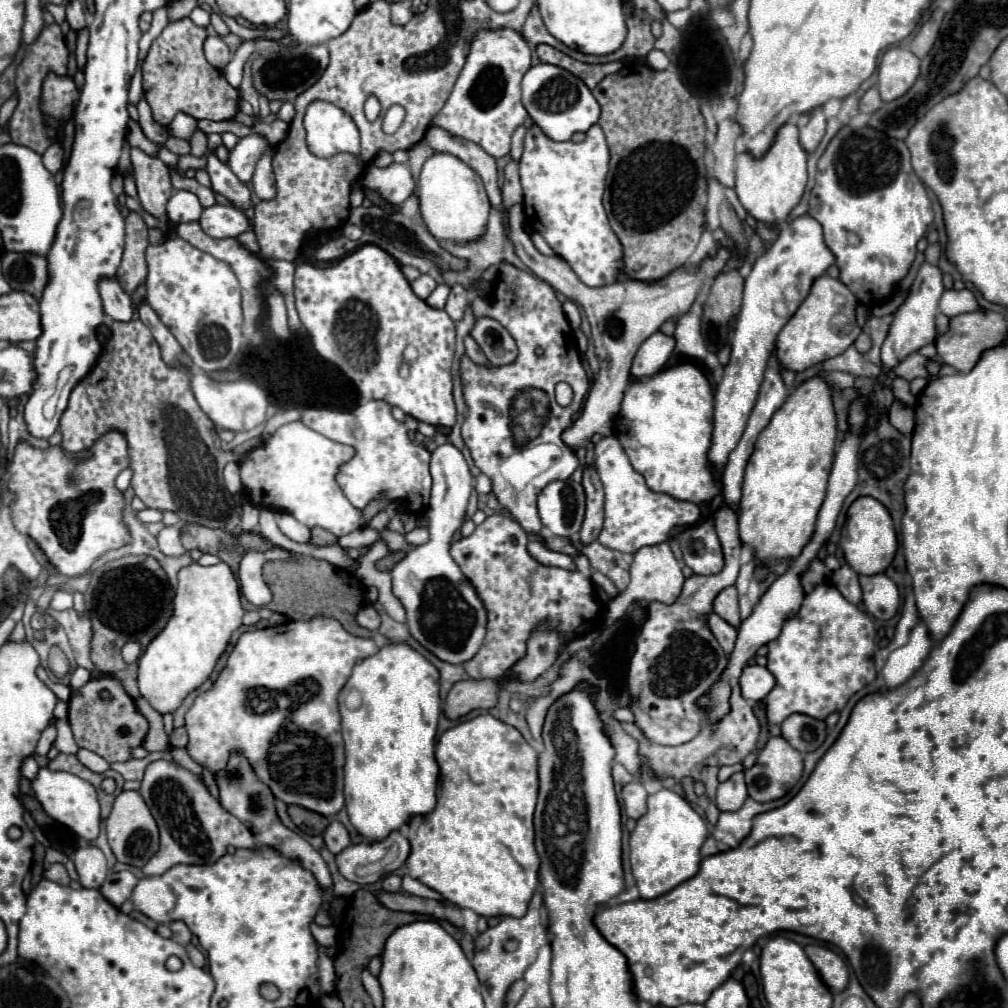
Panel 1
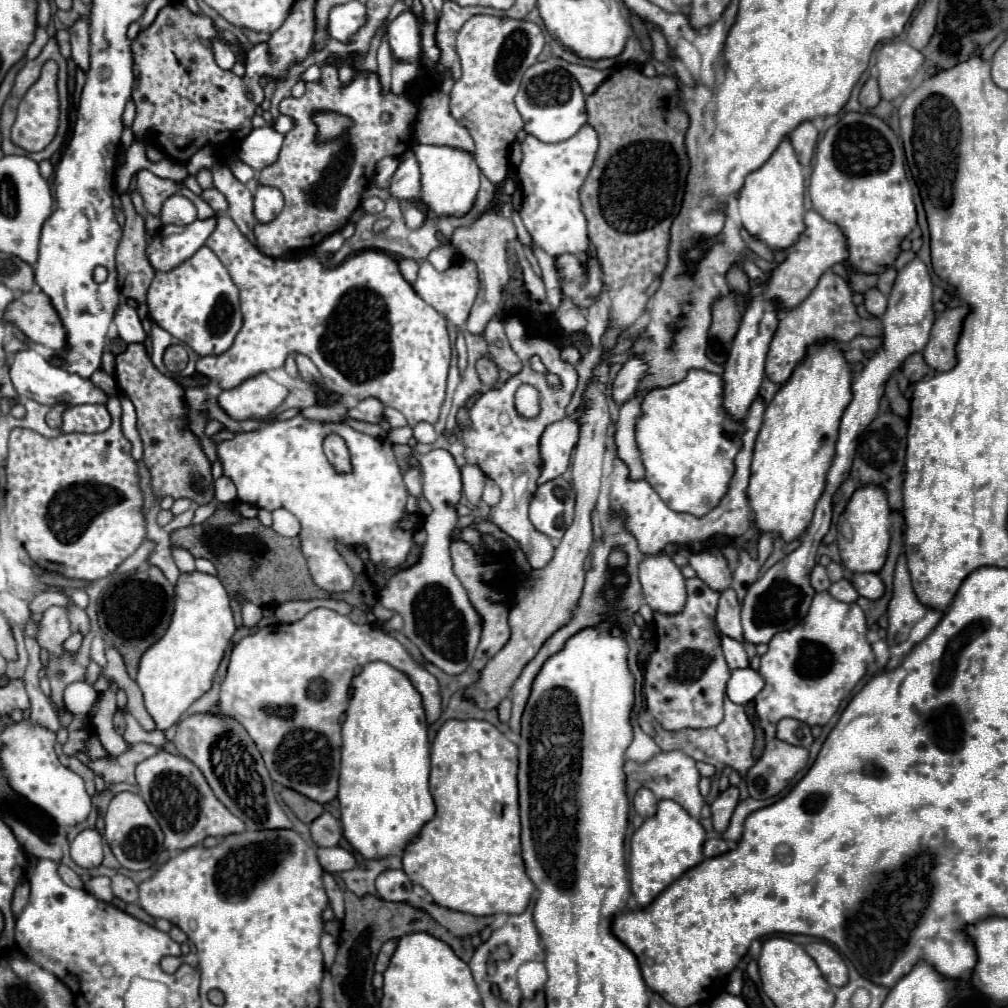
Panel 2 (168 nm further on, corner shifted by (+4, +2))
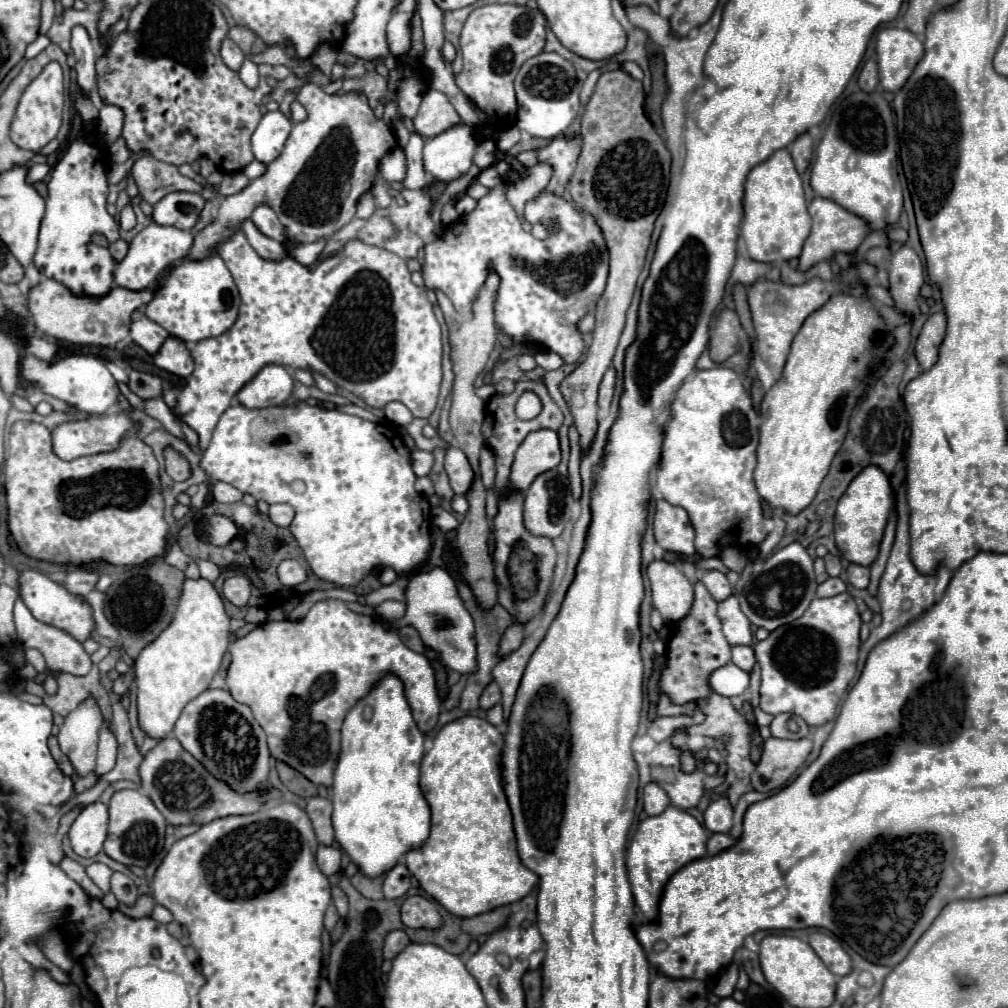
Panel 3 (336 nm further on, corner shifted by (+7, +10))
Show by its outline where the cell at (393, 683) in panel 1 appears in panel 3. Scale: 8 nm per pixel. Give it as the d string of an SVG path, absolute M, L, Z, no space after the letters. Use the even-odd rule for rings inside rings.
M388 672L372 690L360 698L342 724L342 752L332 784L334 836L362 874L374 878L390 870L410 848L418 848L430 832L430 806L420 790L420 762L424 756L424 734L418 730L408 706L402 680Z

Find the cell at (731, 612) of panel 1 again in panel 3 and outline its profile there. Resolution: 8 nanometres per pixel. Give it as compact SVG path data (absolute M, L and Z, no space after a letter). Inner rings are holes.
M732 594L726 600L718 602L718 616L722 622L722 632L726 636L726 640L730 642L730 646L750 646L752 642L752 630L750 630L750 622L744 616L744 612L740 610L738 598Z

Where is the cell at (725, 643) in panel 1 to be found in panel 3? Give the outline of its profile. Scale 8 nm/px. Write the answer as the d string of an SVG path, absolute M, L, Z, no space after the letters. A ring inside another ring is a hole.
M734 646L734 648L732 648L732 662L734 662L738 668L750 672L752 666L754 666L754 662L756 662L756 660L754 660L754 650L752 650L750 646Z

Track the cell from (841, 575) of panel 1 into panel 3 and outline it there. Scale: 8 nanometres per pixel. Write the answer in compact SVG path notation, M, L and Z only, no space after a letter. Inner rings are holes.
M828 578L826 582L822 582L818 586L818 596L820 598L828 598L828 596L836 596L846 592L846 584L840 578Z

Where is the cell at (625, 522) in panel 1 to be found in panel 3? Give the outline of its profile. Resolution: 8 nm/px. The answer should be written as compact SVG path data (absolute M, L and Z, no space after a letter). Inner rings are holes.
M656 500L654 538L664 550L670 550L682 556L696 554L694 530L686 510L680 506L672 506L664 500Z

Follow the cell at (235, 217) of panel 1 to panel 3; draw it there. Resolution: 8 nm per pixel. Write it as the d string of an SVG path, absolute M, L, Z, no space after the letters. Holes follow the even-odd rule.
M152 222L150 226L146 226L142 232L138 232L134 236L126 258L116 264L114 282L116 282L116 286L122 286L126 290L142 292L142 290L150 288L168 266L172 266L174 262L188 256L190 248L192 248L192 230L180 230L176 226L160 226L160 224Z

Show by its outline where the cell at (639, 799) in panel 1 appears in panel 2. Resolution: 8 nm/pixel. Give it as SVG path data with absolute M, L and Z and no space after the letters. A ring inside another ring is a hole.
M641 788L641 790L635 794L633 804L635 804L637 814L641 814L643 818L651 818L651 816L657 812L657 804L659 804L659 800L657 800L655 794L651 794L651 790Z

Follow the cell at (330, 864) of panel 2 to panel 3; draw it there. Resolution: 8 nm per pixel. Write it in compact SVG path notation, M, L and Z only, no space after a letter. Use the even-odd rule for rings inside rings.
M324 844L318 846L316 862L326 876L332 876L340 870L340 860L342 860L342 852L336 846L324 846Z

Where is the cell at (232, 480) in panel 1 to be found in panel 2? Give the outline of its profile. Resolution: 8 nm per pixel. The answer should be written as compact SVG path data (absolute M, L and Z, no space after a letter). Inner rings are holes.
M221 476L217 482L215 482L215 500L217 502L223 502L223 504L233 504L237 500L237 490L235 490L235 484Z

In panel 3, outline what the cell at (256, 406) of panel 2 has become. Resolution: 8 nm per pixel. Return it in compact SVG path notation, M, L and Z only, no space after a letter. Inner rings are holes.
M264 366L242 390L236 394L238 402L246 408L280 406L292 394L292 376L284 366Z

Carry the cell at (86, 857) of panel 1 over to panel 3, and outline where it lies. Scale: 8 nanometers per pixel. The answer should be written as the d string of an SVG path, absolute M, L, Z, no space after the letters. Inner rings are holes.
M102 802L86 806L78 814L68 832L72 850L78 856L94 858L102 850L102 844L106 840L106 826L108 826L108 806Z

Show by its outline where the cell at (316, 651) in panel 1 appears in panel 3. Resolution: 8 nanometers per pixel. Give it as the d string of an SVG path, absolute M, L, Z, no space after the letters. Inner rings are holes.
M320 600L316 602L302 620L282 620L282 622L264 622L256 626L246 636L230 644L232 662L226 676L226 688L236 698L236 702L248 706L260 722L268 738L270 756L280 760L302 776L306 776L316 786L332 786L332 774L338 762L340 752L340 726L346 712L370 692L370 688L386 674L394 672L400 676L406 688L406 698L412 708L414 720L422 732L428 732L436 726L440 714L440 694L436 682L436 670L430 660L422 654L406 648L398 636L398 630L390 624L384 626L376 618L366 614L356 614L348 610L342 600Z

